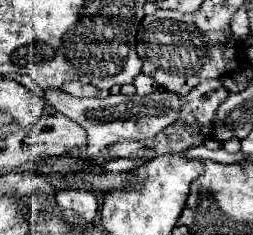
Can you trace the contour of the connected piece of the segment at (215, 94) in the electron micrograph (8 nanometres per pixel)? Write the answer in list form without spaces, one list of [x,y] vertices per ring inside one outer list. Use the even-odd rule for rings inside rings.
[[[220,78],[210,79],[206,84],[200,84],[200,88],[196,88],[194,92],[190,92],[188,96],[180,96],[181,110],[178,120],[166,127],[156,136],[156,140],[120,140],[118,144],[112,144],[108,148],[108,154],[112,158],[126,158],[126,156],[160,156],[160,154],[174,154],[174,152],[182,152],[188,150],[192,146],[200,146],[204,144],[206,138],[210,138],[210,118],[216,116],[216,110],[220,106],[220,102],[224,102],[229,96],[229,92],[224,87]]]

